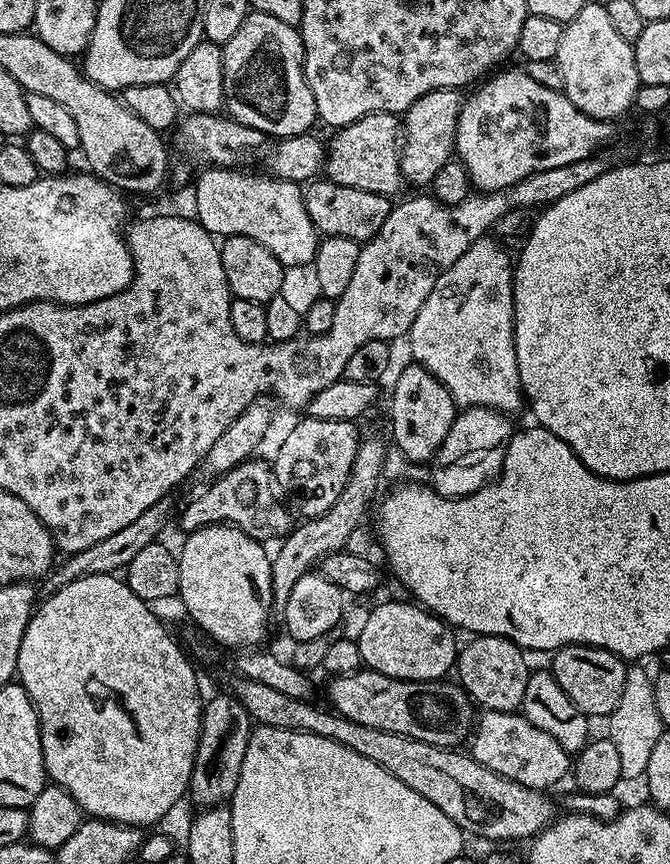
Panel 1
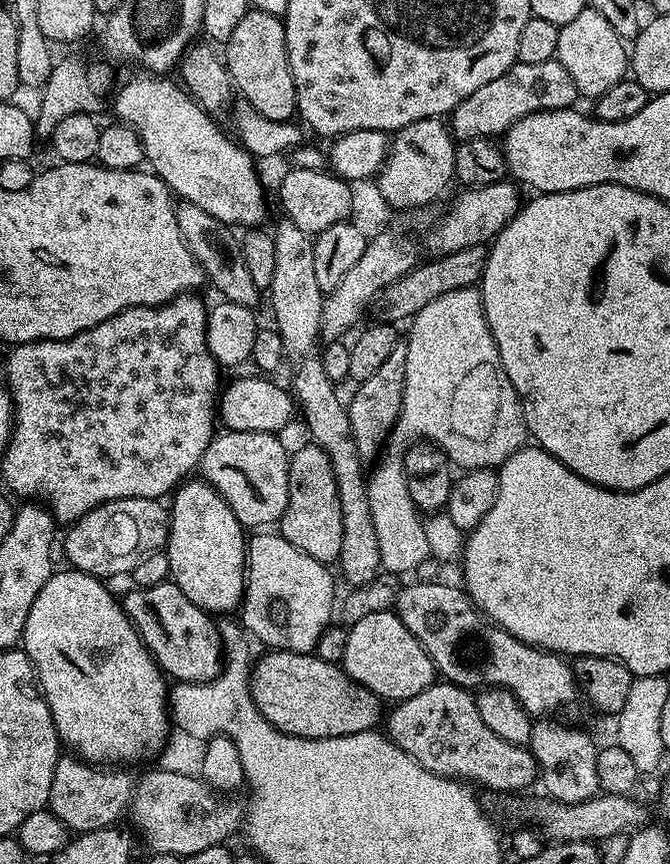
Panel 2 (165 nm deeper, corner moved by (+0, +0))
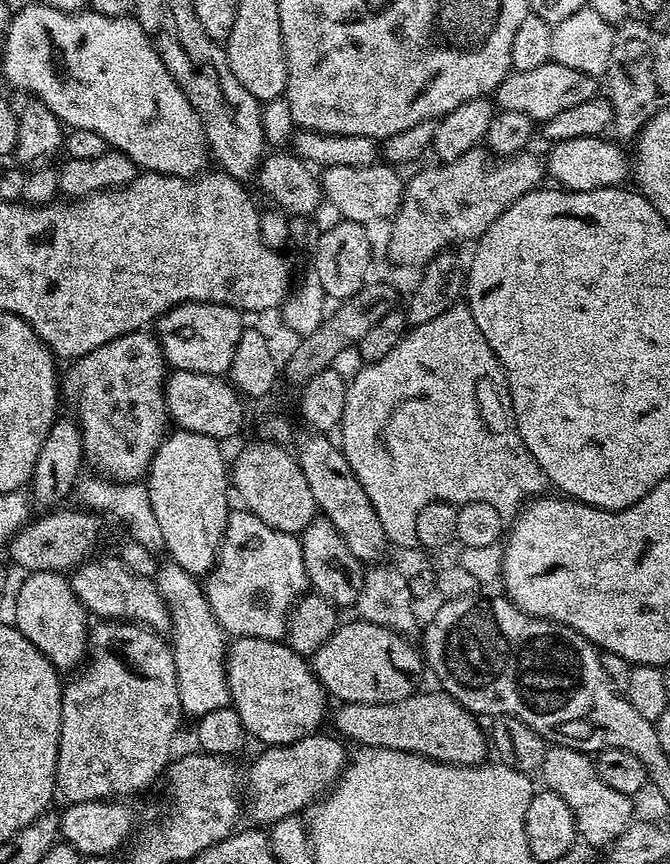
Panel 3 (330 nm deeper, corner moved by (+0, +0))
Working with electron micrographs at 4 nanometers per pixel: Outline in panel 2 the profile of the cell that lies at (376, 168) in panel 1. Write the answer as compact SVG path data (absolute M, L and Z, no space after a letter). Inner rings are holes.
M422 118L418 122L410 122L410 126L405 128L399 128L397 132L391 137L390 147L388 149L388 157L384 159L384 165L379 170L378 175L375 177L375 183L382 192L383 198L388 203L388 207L392 210L397 210L397 208L420 208L423 204L428 204L431 200L436 200L444 191L448 188L448 183L453 183L456 171L454 170L454 154L456 153L457 141L454 139L449 125L445 123L443 119L440 118Z

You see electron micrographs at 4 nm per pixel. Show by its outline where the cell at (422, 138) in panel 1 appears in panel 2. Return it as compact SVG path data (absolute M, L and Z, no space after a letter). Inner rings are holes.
M559 60L526 62L525 64L517 62L509 66L506 74L498 74L498 78L494 78L494 82L486 82L486 86L474 90L474 94L467 96L453 110L450 114L450 131L457 141L482 138L483 136L496 138L506 132L508 127L514 122L526 118L526 114L534 114L542 110L571 108L577 103L575 100L578 100L578 93L574 86L574 78L570 78L570 73L566 70L566 66L562 66Z

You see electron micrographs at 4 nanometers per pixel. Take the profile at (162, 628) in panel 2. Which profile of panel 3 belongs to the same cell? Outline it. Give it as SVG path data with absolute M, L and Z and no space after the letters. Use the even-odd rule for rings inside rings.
M119 555L104 556L101 560L89 558L71 573L70 583L74 594L80 599L84 611L93 617L99 618L104 622L127 622L129 624L143 624L153 631L161 634L167 633L171 629L171 616L168 608L165 606L165 600L162 598L156 583L151 577L134 574L126 570L124 563L120 561Z

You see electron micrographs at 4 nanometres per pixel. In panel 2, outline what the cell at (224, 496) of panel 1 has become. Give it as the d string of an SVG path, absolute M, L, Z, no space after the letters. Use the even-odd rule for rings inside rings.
M122 498L111 500L75 520L63 533L64 556L77 572L91 576L127 577L138 562L151 552L162 552L168 547L170 512L160 500L150 498Z

